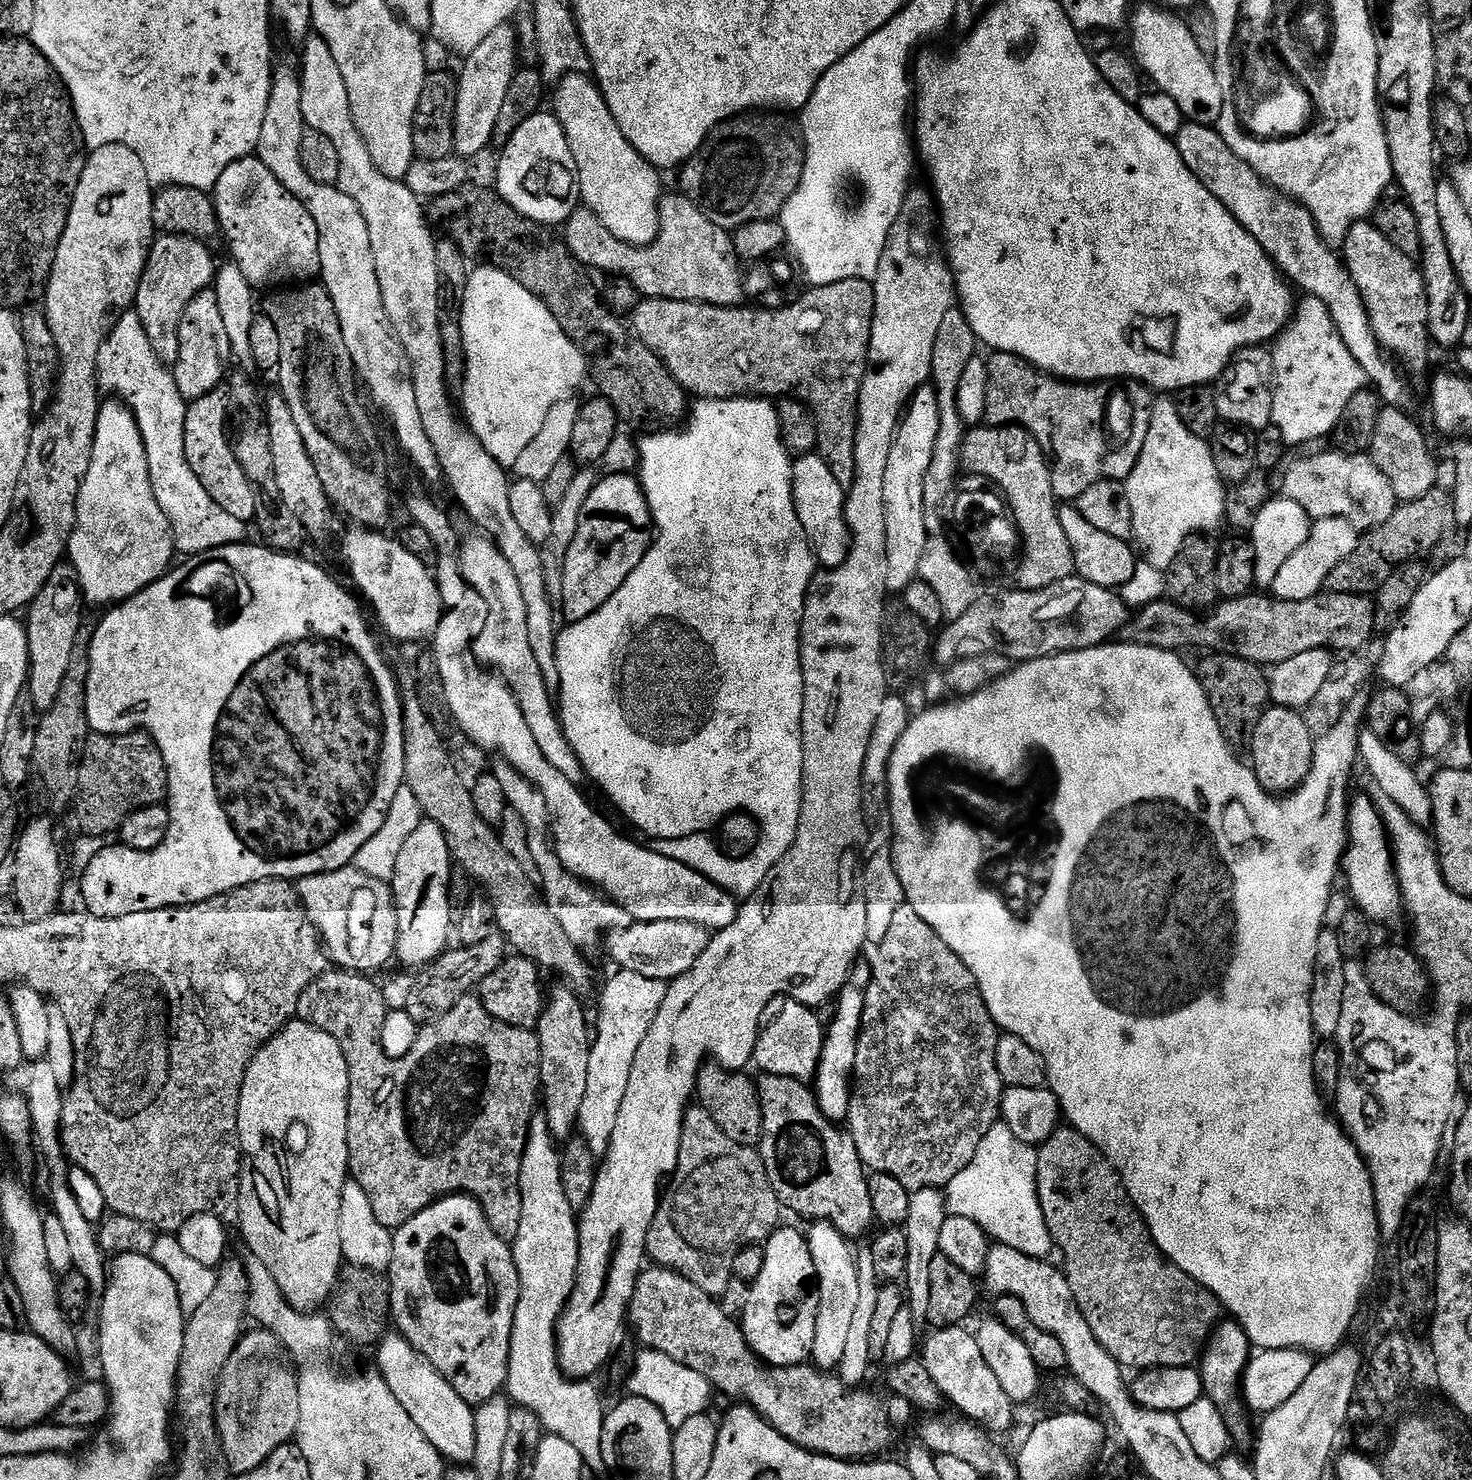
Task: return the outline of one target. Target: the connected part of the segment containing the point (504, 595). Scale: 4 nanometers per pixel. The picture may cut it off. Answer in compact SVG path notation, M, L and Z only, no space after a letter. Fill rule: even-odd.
M475 534L463 541L460 546L460 569L466 582L478 594L482 594L482 602L486 602L486 624L482 634L475 643L477 661L489 669L495 670L508 684L514 694L526 723L534 733L542 755L577 786L585 783L584 767L580 765L578 754L570 746L564 728L560 725L557 707L553 695L542 678L542 670L538 670L538 658L534 658L534 649L530 647L530 630L526 630L526 601L522 598L522 586L518 586L518 578L514 578L514 570L510 570L510 562L502 558L496 543L483 534Z

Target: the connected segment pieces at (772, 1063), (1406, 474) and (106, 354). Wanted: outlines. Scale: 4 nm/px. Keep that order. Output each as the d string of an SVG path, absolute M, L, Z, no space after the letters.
M791 998L785 999L781 1004L784 1005L781 1006L780 1013L772 1021L767 1021L760 1037L756 1039L756 1049L752 1055L755 1067L760 1067L759 1071L764 1074L811 1081L818 1070L826 1028L818 1024L813 1009L807 1004Z
M1400 406L1381 407L1378 426L1374 430L1370 455L1378 468L1382 470L1382 474L1386 474L1386 478L1390 478L1397 501L1400 504L1409 504L1418 498L1422 498L1422 494L1430 494L1430 490L1437 487L1438 480L1436 480L1436 460L1432 457L1432 448L1428 445L1423 430L1403 412L1404 410Z
M134 310L123 313L113 323L99 351L97 384L103 393L115 394L135 414L146 446L151 488L172 527L175 551L182 556L193 556L224 545L243 543L247 539L247 523L231 517L218 506L190 469L185 452L188 402L178 390L175 373L154 354L150 338Z

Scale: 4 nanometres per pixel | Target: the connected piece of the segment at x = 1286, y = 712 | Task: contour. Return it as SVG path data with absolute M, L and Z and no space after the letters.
M1270 706L1262 714L1254 734L1250 737L1252 760L1250 767L1256 773L1258 782L1273 794L1287 794L1296 791L1310 774L1314 762L1316 740L1312 728L1303 720L1295 708Z

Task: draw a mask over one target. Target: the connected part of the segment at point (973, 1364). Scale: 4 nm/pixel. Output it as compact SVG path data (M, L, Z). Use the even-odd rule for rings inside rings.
M964 1326L935 1329L931 1333L933 1336L922 1344L922 1361L925 1368L937 1384L938 1390L946 1397L947 1403L957 1404L969 1421L1008 1420L1014 1411L1012 1400L1006 1394L1006 1390L1002 1390L994 1370L986 1366L986 1358L982 1358L982 1350L978 1350L975 1335L966 1329Z

